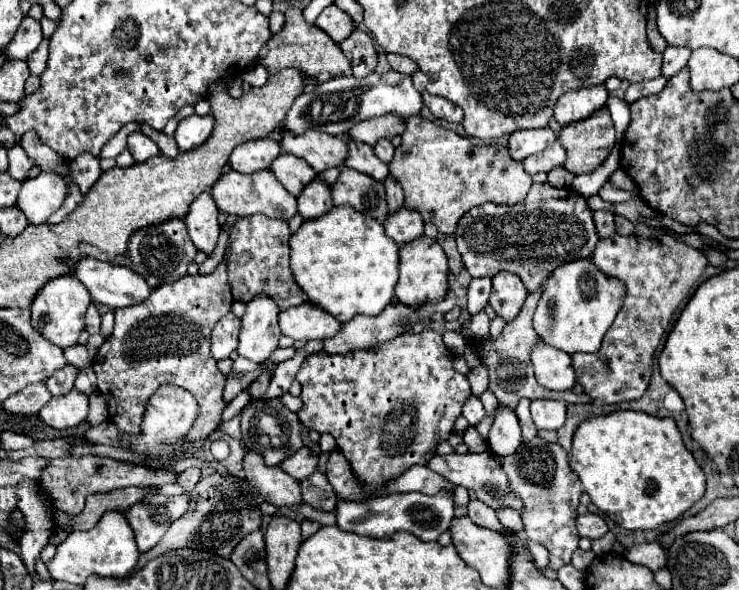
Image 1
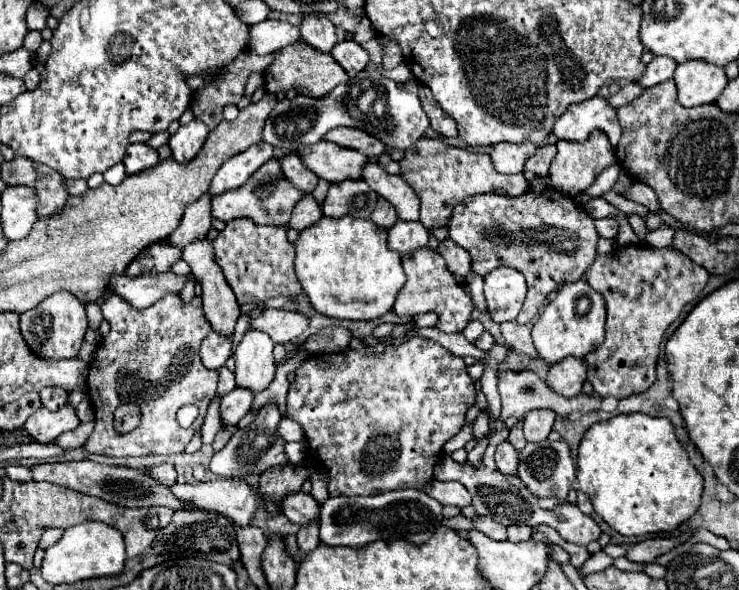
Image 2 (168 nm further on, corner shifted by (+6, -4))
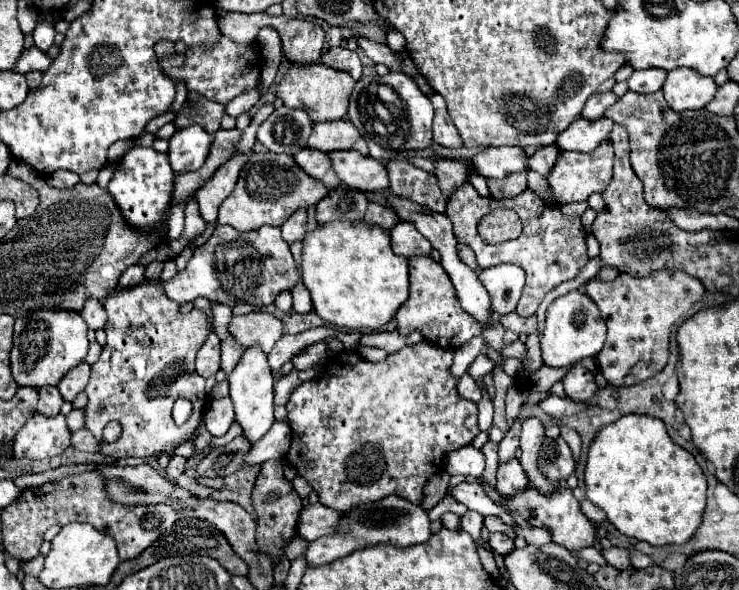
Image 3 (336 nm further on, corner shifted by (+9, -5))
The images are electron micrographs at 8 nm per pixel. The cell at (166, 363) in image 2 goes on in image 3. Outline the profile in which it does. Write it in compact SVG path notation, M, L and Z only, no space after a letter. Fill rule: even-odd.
M142 282L134 288L120 288L110 294L104 302L108 312L108 344L102 350L100 360L92 366L92 378L86 388L88 404L84 406L84 426L96 436L102 438L102 430L108 422L118 420L122 424L122 436L112 444L102 444L102 454L112 458L148 458L164 448L174 448L182 444L184 436L190 434L200 422L200 410L204 406L204 384L206 378L196 374L194 358L200 344L208 338L206 314L202 310L192 310L188 314L180 312L178 302L170 300L160 282ZM178 398L188 398L192 402L192 414L188 422L180 428L172 420L172 406Z

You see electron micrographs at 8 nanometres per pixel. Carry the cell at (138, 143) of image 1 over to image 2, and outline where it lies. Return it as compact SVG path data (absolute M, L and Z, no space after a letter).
M133 143L127 147L127 153L123 157L123 163L125 163L125 169L127 169L127 175L129 173L139 173L151 165L155 165L159 161L159 155L153 147L145 145L145 143Z

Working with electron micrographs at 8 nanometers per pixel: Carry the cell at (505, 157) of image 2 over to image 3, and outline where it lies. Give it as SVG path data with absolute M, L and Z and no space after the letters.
M514 146L484 148L472 158L472 166L484 178L504 178L514 172L526 172L526 158L524 150Z

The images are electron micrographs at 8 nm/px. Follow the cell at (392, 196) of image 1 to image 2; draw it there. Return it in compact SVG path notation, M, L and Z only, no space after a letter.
M379 197L377 207L375 207L373 215L371 215L371 221L373 221L373 223L377 223L379 227L383 227L383 229L389 229L389 227L393 227L393 225L395 225L395 221L397 221L397 219L399 219L399 217L397 217L395 207L393 207L389 201L385 201L383 197Z

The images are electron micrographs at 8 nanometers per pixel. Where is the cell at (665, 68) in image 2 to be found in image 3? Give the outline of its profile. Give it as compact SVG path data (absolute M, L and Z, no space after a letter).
M636 70L630 80L628 80L628 86L632 92L638 92L638 94L650 94L650 92L658 92L664 84L664 78L666 78L666 72L662 70Z

